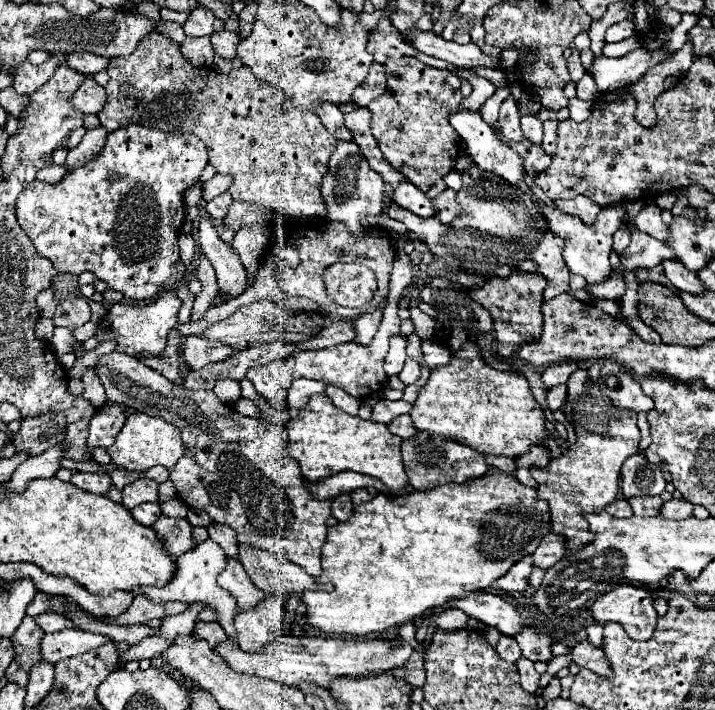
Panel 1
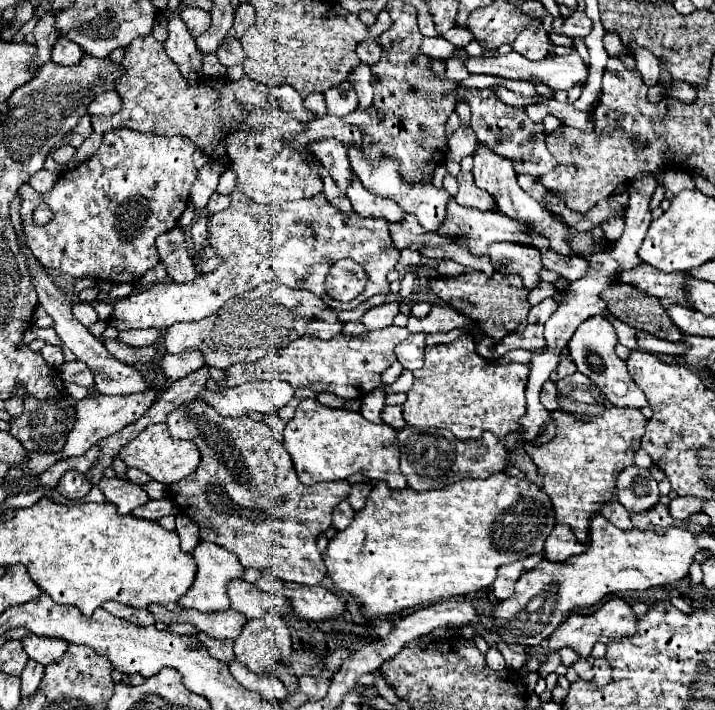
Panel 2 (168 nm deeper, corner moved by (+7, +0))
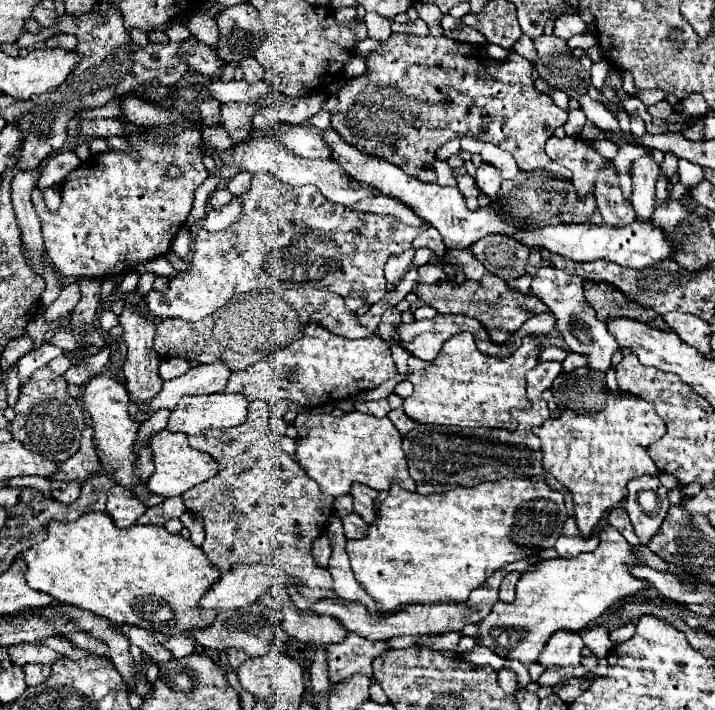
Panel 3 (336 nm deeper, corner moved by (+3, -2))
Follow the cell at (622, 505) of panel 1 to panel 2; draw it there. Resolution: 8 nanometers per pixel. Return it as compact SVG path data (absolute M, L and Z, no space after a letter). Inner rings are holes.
M610 501L608 505L604 505L602 511L600 511L600 515L602 515L604 519L608 519L612 525L616 525L616 527L620 527L620 529L624 529L624 531L632 529L630 513L628 513L628 511L624 509L624 505L620 505L618 501Z

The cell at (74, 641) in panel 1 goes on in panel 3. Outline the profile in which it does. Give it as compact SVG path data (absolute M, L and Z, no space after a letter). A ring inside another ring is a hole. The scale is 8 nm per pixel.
M16 643L8 647L10 659L14 665L26 665L26 663L56 663L64 655L56 653L54 649L46 645L36 645L36 643Z

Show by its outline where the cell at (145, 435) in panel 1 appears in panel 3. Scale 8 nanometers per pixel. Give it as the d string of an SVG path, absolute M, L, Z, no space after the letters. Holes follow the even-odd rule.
M162 429L152 437L150 449L152 449L152 459L154 459L156 471L150 475L146 485L152 493L158 493L158 495L166 495L166 497L182 495L190 487L204 483L218 471L218 463L208 453L188 447L188 439L184 433L172 433L168 429Z

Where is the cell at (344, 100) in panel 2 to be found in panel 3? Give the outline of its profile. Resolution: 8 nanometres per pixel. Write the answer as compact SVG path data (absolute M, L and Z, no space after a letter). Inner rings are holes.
M322 109L320 113L316 113L316 115L310 119L310 123L312 123L314 127L318 127L318 129L330 129L330 121L332 121L332 113L330 113L328 109Z

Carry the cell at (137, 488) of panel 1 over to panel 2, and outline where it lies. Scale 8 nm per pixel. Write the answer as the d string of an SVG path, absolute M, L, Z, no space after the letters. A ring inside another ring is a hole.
M104 477L98 483L98 487L104 493L106 501L110 501L110 503L114 503L118 507L120 515L128 515L136 507L140 507L140 505L144 505L148 501L146 491L140 485L136 485L136 483L128 481L128 479L106 479Z

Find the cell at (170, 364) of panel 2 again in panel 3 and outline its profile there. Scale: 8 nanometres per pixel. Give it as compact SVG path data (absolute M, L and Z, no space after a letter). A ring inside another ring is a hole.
M174 357L174 359L162 359L158 373L160 373L160 377L164 381L168 381L168 379L174 379L174 377L184 375L188 369L190 369L190 363L186 359Z

